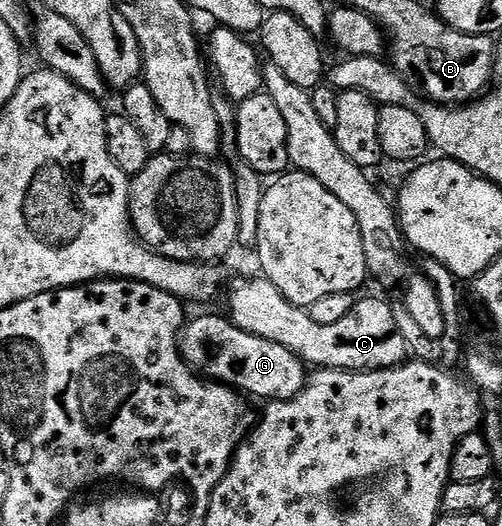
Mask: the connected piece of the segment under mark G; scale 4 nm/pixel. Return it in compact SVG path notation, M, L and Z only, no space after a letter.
M226 316L199 317L192 325L190 322L181 334L181 352L184 361L192 369L203 371L207 365L206 376L210 380L218 381L221 385L232 386L248 398L264 397L264 402L267 403L293 399L303 390L309 376L308 366L304 365L300 357L293 355L289 347L281 347L281 343L269 343L269 339L261 339L257 335L249 335L249 331L241 331L241 327L237 327Z

